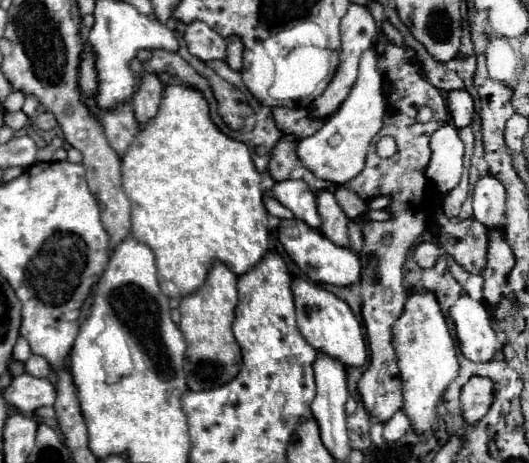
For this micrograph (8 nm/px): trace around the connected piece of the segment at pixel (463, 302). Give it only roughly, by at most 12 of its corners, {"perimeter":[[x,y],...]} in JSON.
{"perimeter":[[462,295],[450,317],[466,359],[502,353],[484,303]]}

